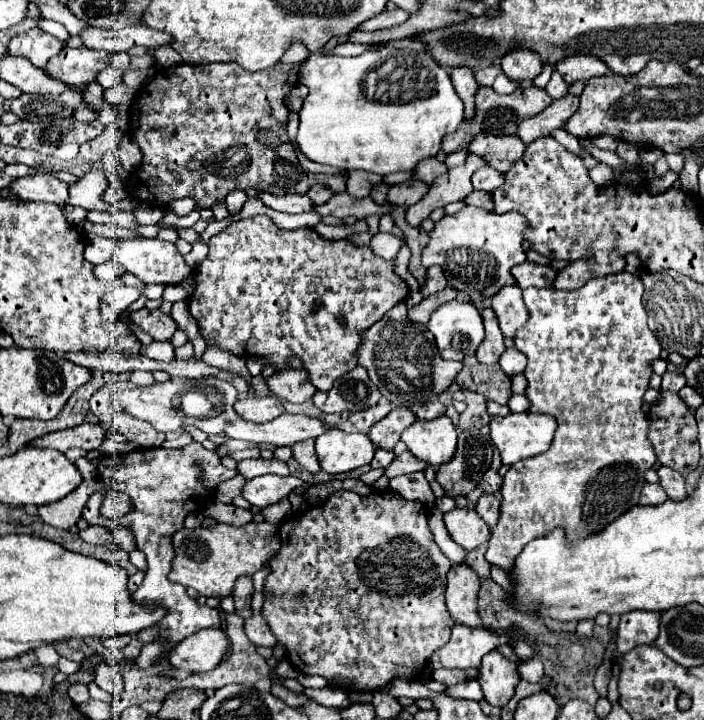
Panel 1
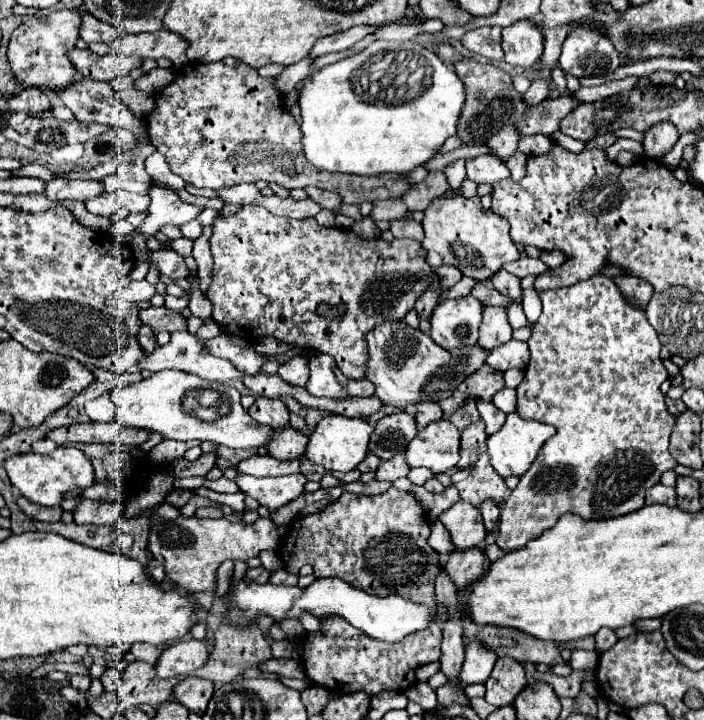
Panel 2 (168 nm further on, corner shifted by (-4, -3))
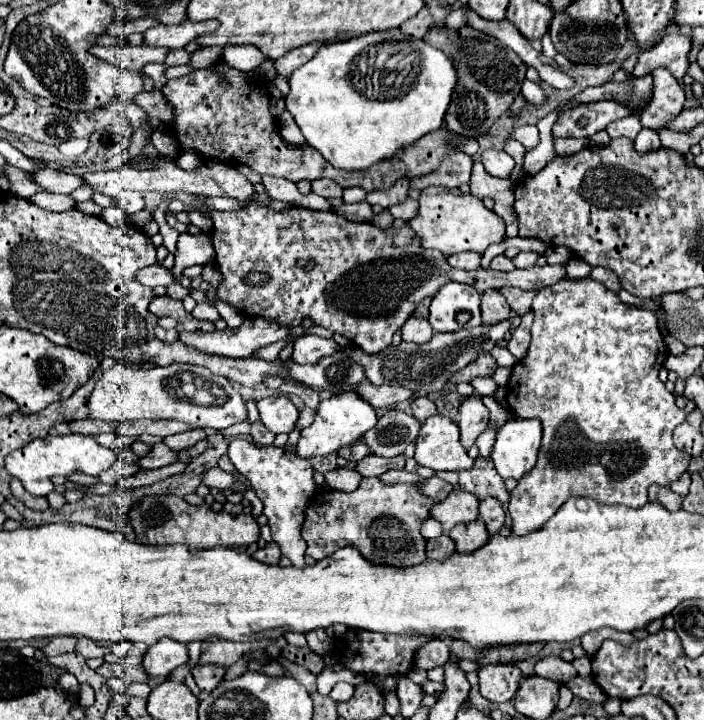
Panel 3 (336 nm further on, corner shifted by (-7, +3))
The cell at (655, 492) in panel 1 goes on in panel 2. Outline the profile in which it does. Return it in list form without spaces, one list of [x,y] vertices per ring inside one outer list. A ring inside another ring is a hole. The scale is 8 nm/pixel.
[[[657,483],[653,489],[649,489],[647,493],[647,505],[657,505],[657,503],[663,503],[663,505],[669,505],[673,507],[675,505],[675,487],[665,487],[661,483]]]

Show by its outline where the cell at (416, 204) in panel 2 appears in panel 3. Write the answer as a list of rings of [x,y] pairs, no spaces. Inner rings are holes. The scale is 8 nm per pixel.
[[[458,151],[458,153],[452,153],[452,155],[446,155],[442,165],[428,173],[428,175],[420,175],[420,177],[414,177],[410,181],[410,187],[412,189],[418,189],[422,191],[424,187],[430,187],[430,185],[440,185],[440,187],[462,187],[464,183],[470,181],[470,171],[472,171],[472,159]]]

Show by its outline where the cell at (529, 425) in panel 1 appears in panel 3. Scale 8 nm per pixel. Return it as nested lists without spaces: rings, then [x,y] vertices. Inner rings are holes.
[[[510,413],[510,421],[498,431],[492,461],[502,479],[522,479],[536,465],[542,427],[534,419],[518,419]]]

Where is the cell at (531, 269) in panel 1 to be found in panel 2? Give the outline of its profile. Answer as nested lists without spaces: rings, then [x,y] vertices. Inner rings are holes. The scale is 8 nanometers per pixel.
[[[523,255],[519,261],[513,261],[513,263],[505,265],[505,271],[517,275],[519,279],[523,279],[523,277],[527,277],[527,275],[541,275],[541,273],[545,273],[547,269],[549,269],[549,267],[547,267],[541,259],[531,259],[531,257],[527,257],[527,255]]]

